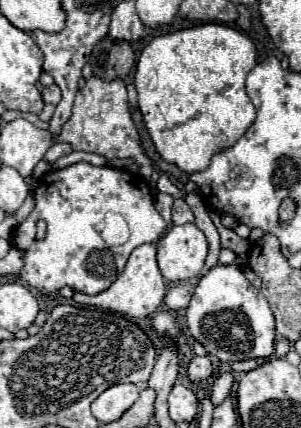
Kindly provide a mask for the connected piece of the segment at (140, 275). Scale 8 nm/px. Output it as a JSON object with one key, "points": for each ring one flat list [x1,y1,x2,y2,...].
{"points":[[142,244,130,254,124,272,116,278,116,282,108,290,100,292,96,296,76,292,74,300,78,304,88,304,88,306,94,306,94,308,118,312,118,314,124,314,124,316,130,316,130,318,146,318,146,316,150,316,158,310,158,306,164,300,164,294,166,294,164,278,160,276,160,270,156,266,156,246,154,244]]}

